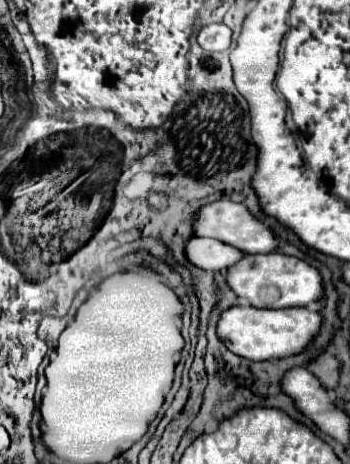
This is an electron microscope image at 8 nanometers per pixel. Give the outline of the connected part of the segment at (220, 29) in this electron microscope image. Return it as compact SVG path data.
M212 23L200 29L198 43L206 51L226 51L232 41L232 31L224 23Z

